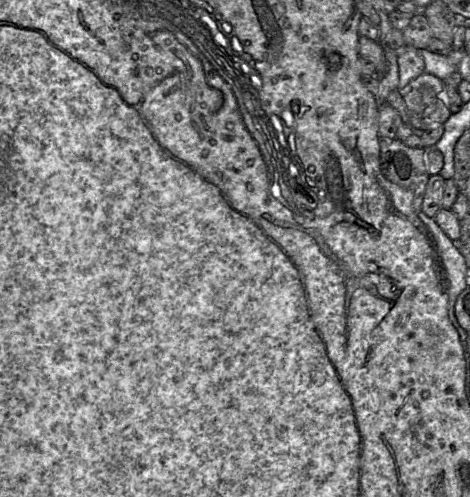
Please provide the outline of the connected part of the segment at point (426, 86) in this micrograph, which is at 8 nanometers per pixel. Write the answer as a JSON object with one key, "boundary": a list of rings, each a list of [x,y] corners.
{"boundary":[[[424,72],[404,90],[407,115],[413,128],[425,131],[445,124],[452,115],[446,101],[443,81]]]}

